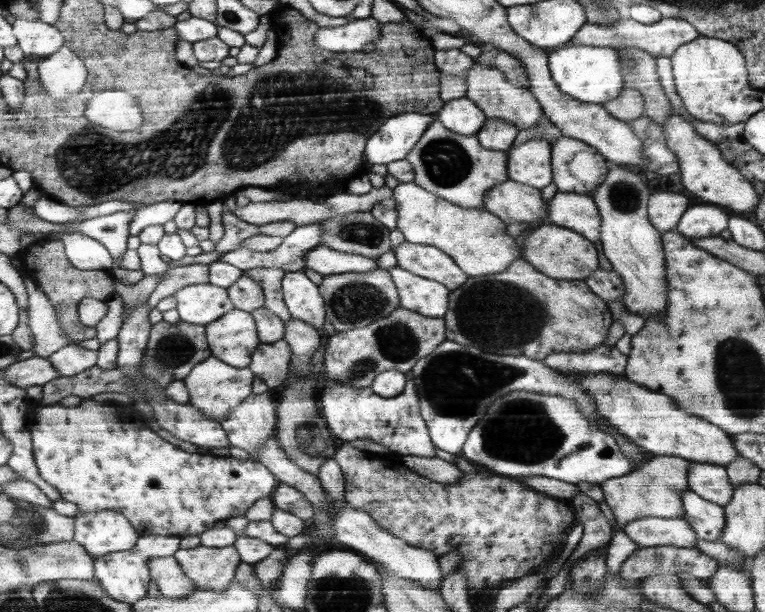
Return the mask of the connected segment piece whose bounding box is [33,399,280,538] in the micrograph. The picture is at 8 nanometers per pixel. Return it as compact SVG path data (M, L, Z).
M90 399L83 400L82 406L64 408L60 404L52 406L39 405L36 409L33 425L33 440L35 441L35 453L36 458L41 470L41 475L54 486L60 489L63 494L63 498L69 501L74 501L79 504L82 513L100 512L107 510L117 510L123 512L139 529L140 536L202 536L204 532L211 531L220 520L226 521L226 518L234 518L234 516L246 516L248 508L261 498L268 497L272 494L275 488L278 486L279 479L275 476L275 473L260 463L258 460L238 459L232 456L219 457L214 454L203 454L202 452L192 453L182 450L178 446L164 440L158 432L152 430L152 428L146 424L146 422L126 422L122 420L122 412L118 406L110 406L110 404L102 404L102 402L94 402Z

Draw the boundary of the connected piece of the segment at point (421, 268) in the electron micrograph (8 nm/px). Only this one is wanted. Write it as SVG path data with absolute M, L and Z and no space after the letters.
M404 241L394 251L398 268L437 280L451 291L463 287L469 278L442 249Z

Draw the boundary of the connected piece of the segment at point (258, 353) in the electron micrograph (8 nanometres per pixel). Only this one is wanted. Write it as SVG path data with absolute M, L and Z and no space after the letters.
M284 339L276 343L261 343L254 352L249 367L273 392L278 392L289 375L291 348Z

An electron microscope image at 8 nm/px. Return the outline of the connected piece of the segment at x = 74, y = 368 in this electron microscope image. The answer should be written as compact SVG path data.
M72 344L66 346L49 358L62 376L76 376L90 371L99 363L99 351Z

